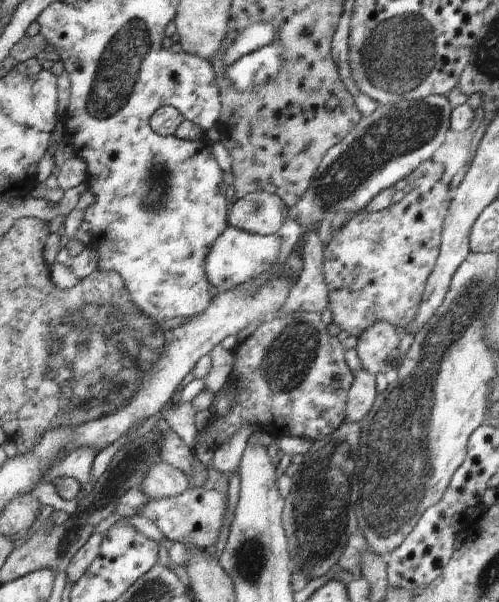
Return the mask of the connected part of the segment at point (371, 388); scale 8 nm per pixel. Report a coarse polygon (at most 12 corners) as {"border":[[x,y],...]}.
{"border":[[376,376],[353,377],[346,421],[360,422],[378,396]]}

